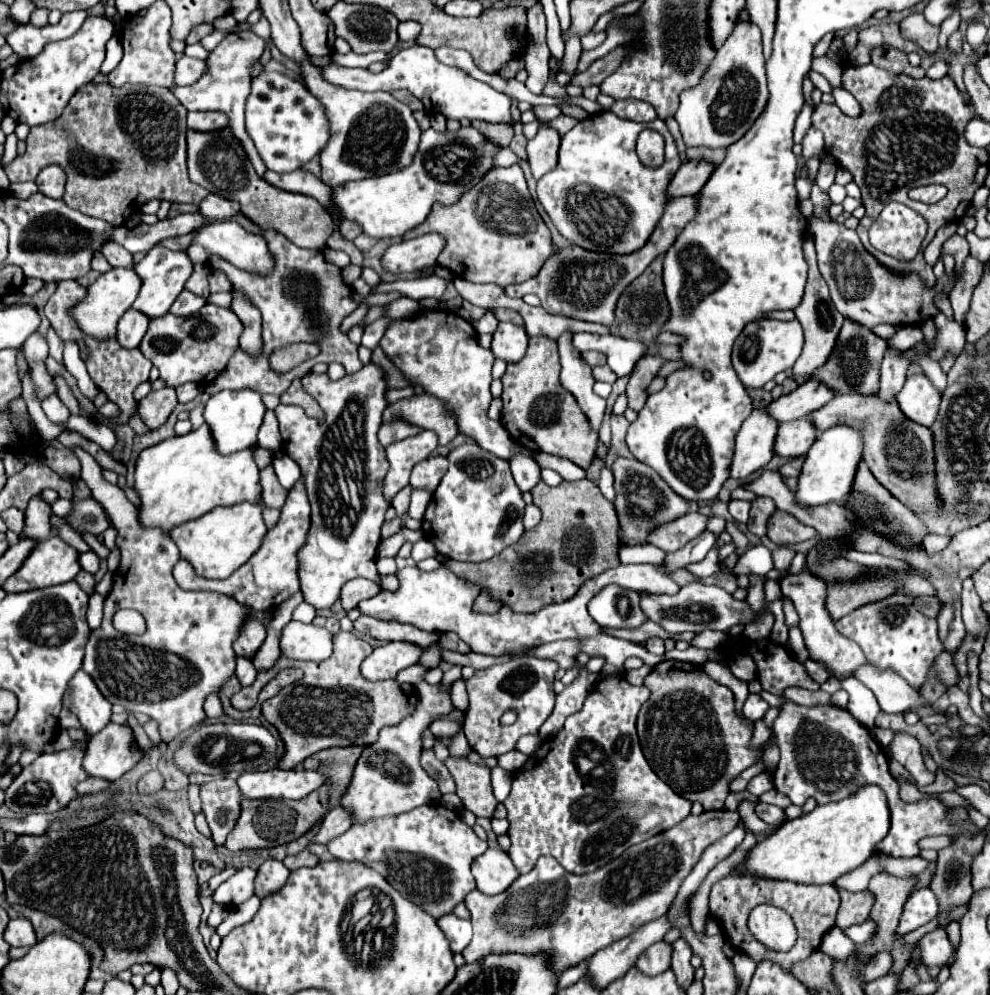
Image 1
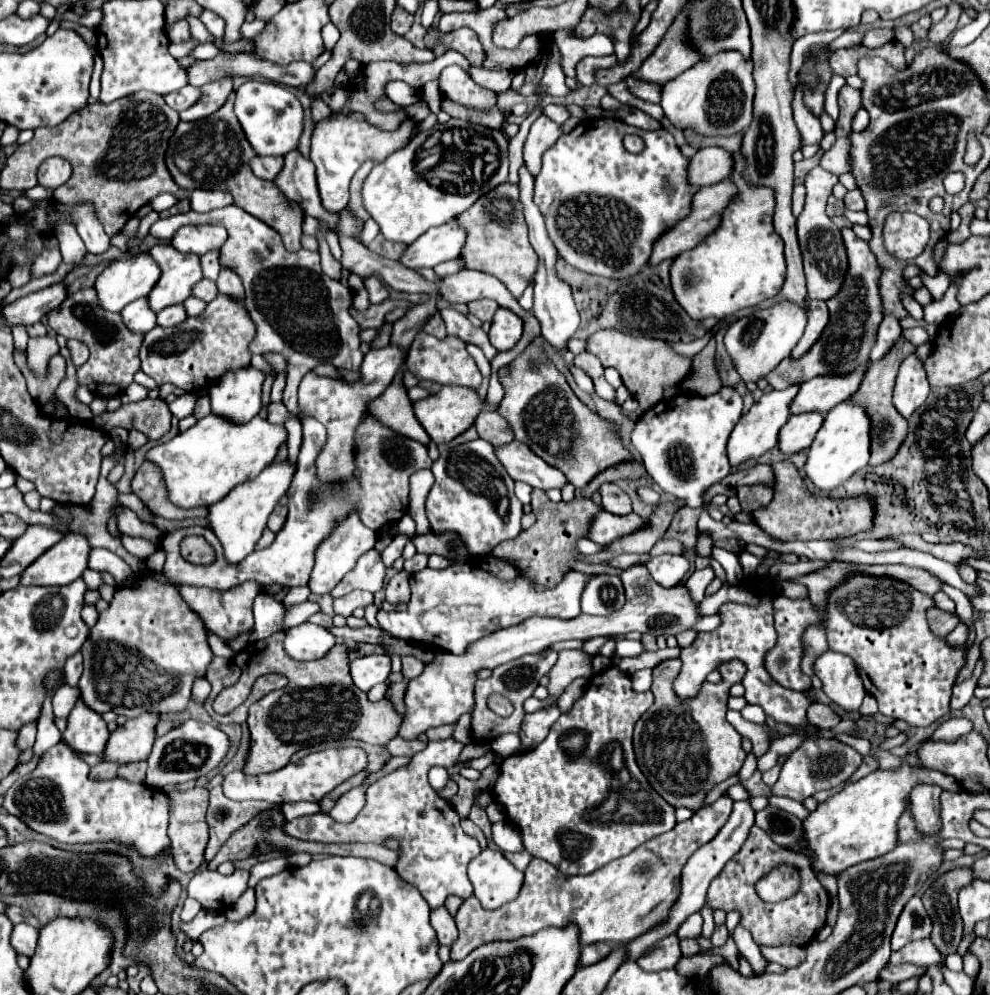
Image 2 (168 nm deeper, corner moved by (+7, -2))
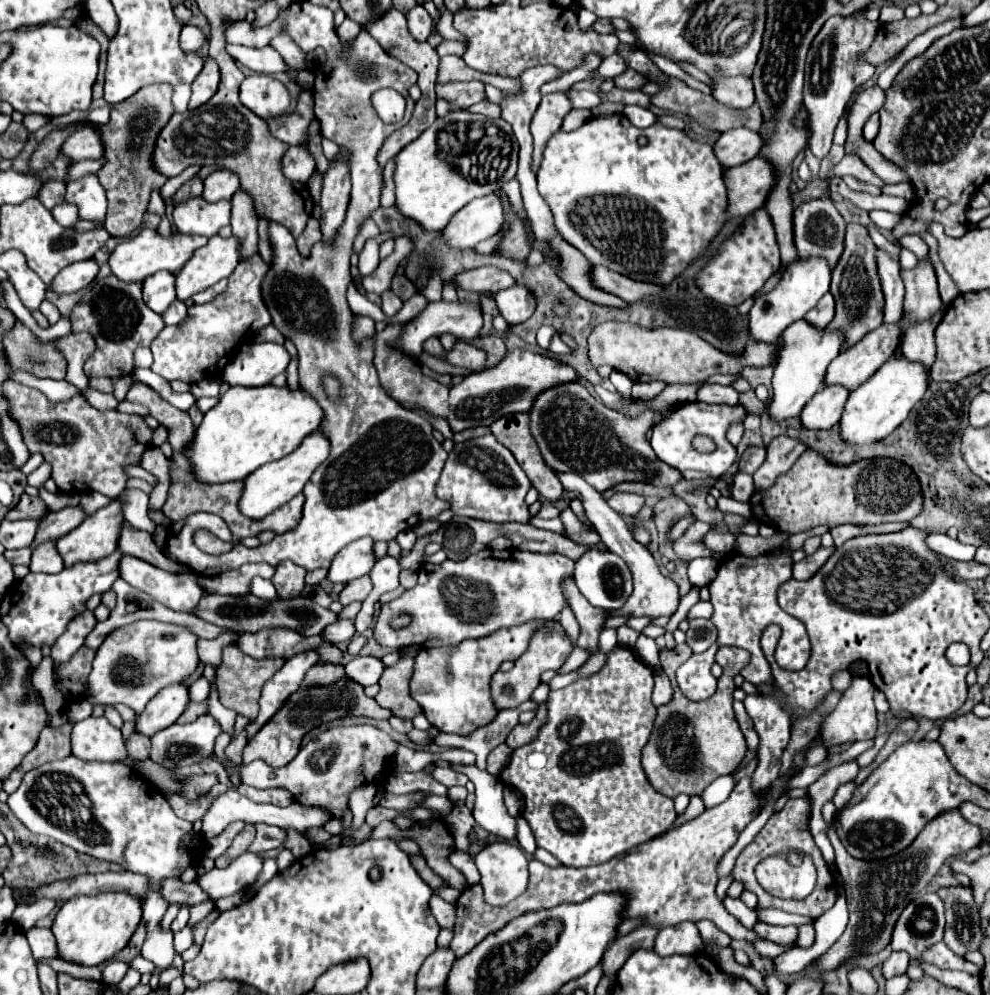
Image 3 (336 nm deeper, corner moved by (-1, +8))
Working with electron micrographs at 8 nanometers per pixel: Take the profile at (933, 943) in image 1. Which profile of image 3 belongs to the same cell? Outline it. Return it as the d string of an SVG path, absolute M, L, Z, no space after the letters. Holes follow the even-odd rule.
M891 953L891 957L883 963L883 977L885 979L891 979L891 977L897 977L897 975L903 975L905 973L905 963L907 963L907 955L903 953Z

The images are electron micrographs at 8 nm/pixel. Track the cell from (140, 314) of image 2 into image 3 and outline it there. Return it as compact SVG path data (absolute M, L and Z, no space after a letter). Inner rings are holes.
M159 271L145 279L143 283L143 299L147 307L151 307L155 313L163 313L175 299L175 273L171 271Z

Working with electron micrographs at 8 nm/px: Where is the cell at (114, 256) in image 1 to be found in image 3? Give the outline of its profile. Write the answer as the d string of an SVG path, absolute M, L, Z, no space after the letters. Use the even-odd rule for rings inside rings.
M89 173L73 183L67 185L67 203L73 203L79 207L79 215L89 221L105 221L107 213L107 197L105 191L95 177L95 173Z

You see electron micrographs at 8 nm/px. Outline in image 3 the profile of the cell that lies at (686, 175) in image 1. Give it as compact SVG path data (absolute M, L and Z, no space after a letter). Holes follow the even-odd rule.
M731 129L723 133L715 145L715 155L723 167L737 167L757 157L763 147L759 133L749 129Z

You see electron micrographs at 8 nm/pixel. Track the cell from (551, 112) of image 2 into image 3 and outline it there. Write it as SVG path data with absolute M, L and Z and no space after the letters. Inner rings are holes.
M569 89L569 95L571 95L571 103L575 109L593 109L601 103L599 95L593 93L593 91L575 91L575 89Z

